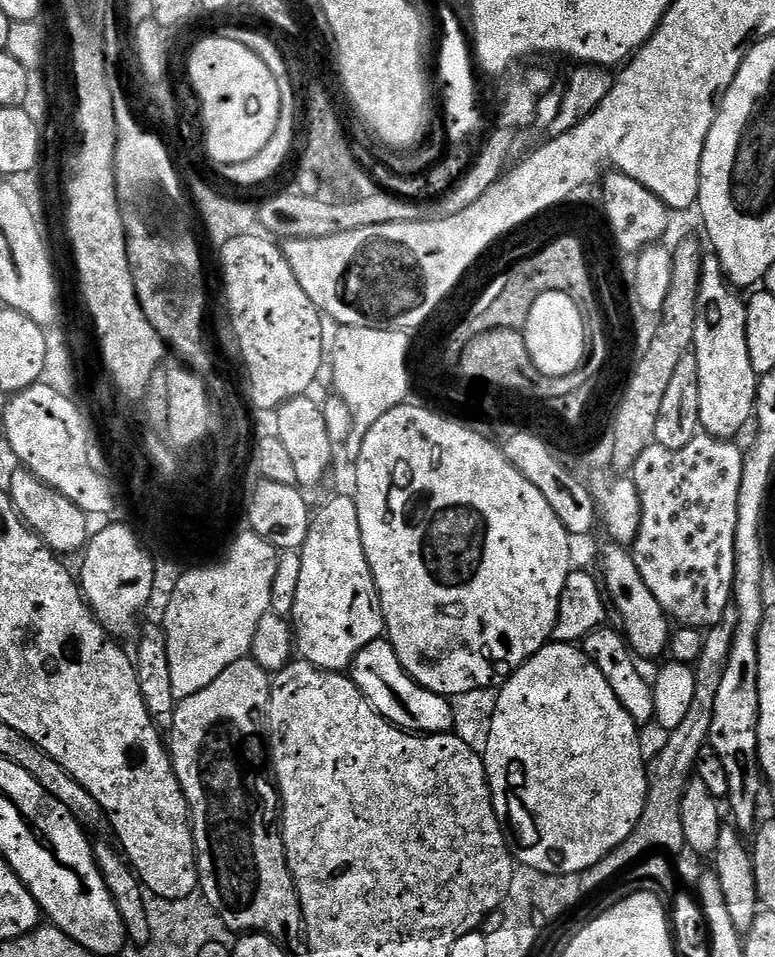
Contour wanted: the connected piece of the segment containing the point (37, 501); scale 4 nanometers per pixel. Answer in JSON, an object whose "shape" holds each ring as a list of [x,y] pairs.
{"shape":[[[22,466],[14,470],[14,478],[10,478],[10,486],[6,491],[12,497],[12,504],[20,519],[44,541],[47,548],[57,554],[79,553],[87,545],[90,539],[89,517],[70,498],[42,483],[29,468]]]}

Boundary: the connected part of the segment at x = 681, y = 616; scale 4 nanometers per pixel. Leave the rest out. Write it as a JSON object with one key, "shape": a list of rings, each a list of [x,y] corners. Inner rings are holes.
{"shape":[[[701,434],[692,442],[682,446],[680,450],[668,450],[666,446],[653,442],[646,450],[642,450],[642,456],[632,468],[630,473],[634,486],[638,486],[638,498],[642,502],[642,526],[638,526],[638,538],[630,545],[630,551],[634,562],[638,566],[638,574],[650,586],[650,594],[658,598],[662,610],[677,625],[685,628],[699,628],[707,630],[714,627],[726,614],[726,610],[733,603],[732,583],[736,577],[736,531],[738,530],[738,494],[742,486],[742,470],[744,469],[745,449],[739,448],[736,442],[728,438]]]}

